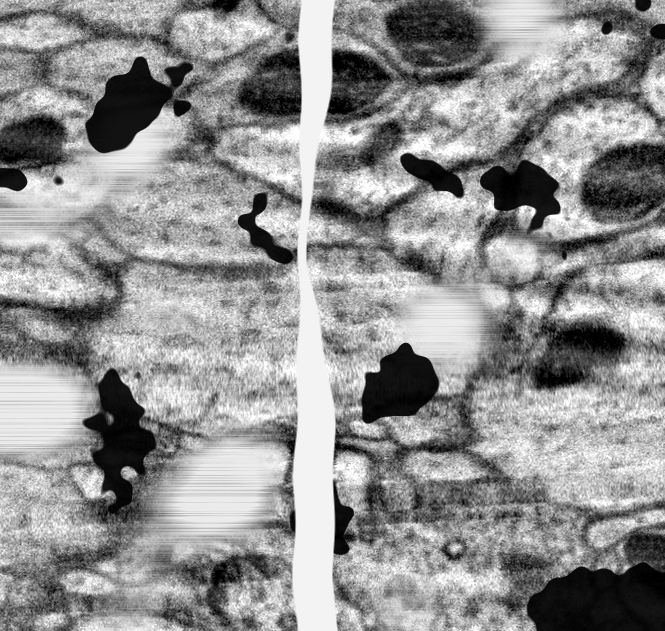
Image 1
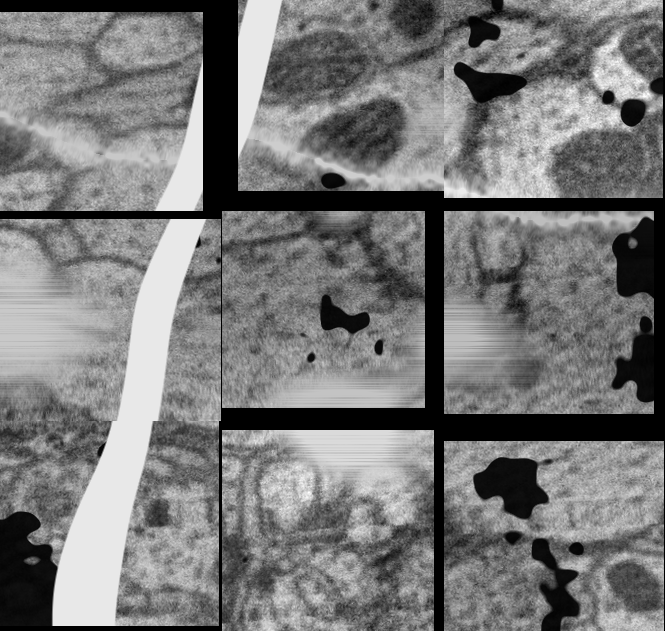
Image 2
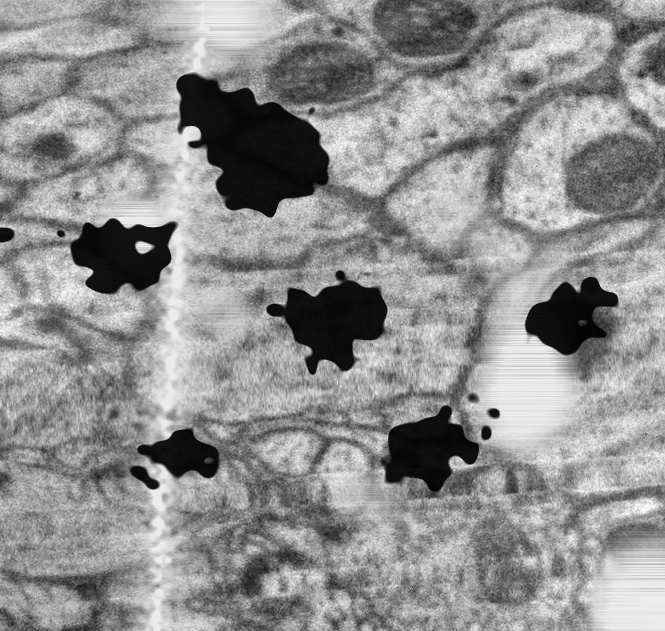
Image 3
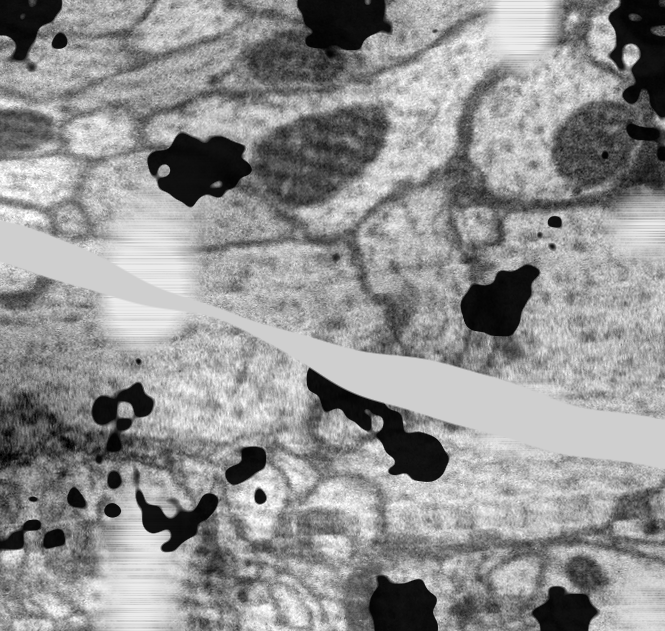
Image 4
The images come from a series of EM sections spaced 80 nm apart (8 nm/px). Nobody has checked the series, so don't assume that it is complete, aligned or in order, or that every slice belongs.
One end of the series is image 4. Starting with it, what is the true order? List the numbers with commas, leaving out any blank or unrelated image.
4, 2, 1, 3

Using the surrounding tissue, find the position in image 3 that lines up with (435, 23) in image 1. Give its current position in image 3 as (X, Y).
(414, 13)

